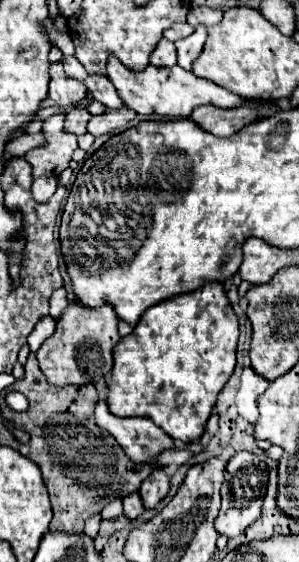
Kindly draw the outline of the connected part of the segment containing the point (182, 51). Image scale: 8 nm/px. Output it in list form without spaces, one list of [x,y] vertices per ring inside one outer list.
[[[197,26],[195,32],[183,40],[177,40],[175,42],[175,48],[177,48],[177,64],[185,70],[191,70],[191,64],[193,60],[199,56],[203,44],[205,44],[205,26]]]

